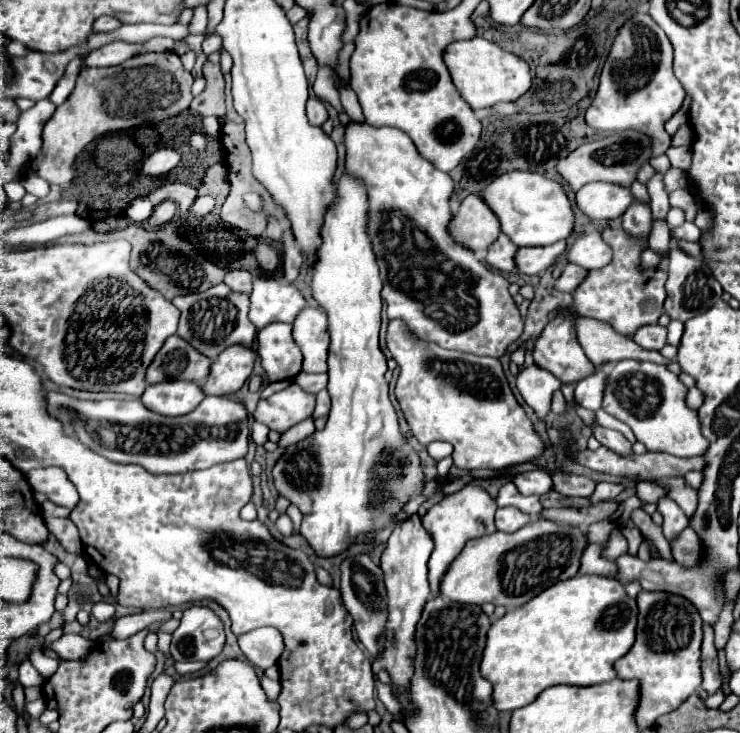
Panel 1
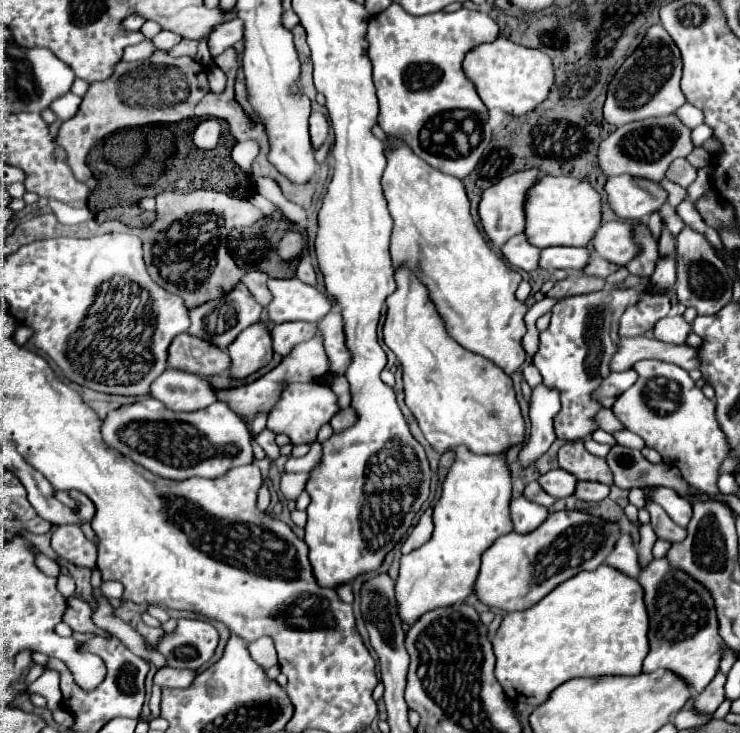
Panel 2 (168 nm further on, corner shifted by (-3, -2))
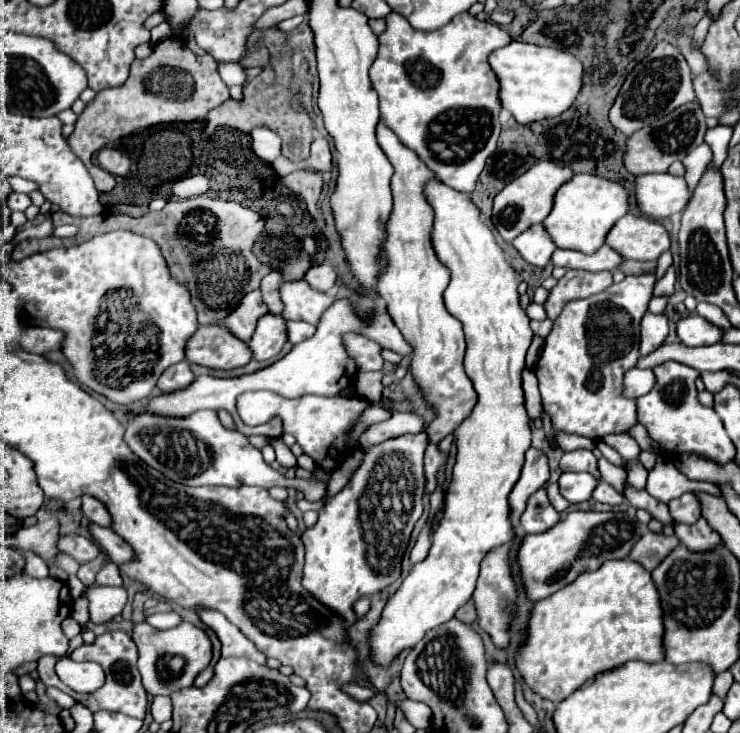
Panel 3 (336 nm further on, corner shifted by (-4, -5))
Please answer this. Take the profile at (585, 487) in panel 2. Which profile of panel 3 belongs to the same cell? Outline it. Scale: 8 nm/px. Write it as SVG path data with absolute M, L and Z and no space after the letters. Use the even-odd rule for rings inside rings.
M600 482L598 488L594 490L594 500L596 502L606 502L610 506L620 506L624 502L624 496L614 486L610 486L606 482Z

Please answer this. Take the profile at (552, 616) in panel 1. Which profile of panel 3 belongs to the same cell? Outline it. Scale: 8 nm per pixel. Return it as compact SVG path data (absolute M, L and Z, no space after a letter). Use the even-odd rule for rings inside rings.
M626 558L604 562L600 570L580 574L572 586L566 586L564 590L558 590L556 594L536 602L528 624L528 640L518 652L516 666L536 694L552 702L562 702L586 680L630 660L664 660L664 622L660 594L650 572L642 564Z

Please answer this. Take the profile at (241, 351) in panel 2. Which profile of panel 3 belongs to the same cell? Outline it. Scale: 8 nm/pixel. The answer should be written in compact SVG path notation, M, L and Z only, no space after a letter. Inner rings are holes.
M264 314L258 320L258 328L248 342L254 360L270 360L274 358L288 340L288 326L284 316Z

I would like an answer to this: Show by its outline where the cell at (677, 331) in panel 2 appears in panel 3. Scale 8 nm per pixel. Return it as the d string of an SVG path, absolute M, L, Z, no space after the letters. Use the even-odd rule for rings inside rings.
M690 314L690 316L682 318L676 324L676 332L678 332L678 336L684 344L686 342L712 342L712 344L718 344L724 336L722 328L718 328L716 324L704 320L698 314Z

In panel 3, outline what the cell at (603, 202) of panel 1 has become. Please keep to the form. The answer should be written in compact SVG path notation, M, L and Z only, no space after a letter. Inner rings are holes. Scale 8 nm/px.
M672 174L636 176L636 198L642 214L652 220L662 220L686 208L692 192L684 178Z

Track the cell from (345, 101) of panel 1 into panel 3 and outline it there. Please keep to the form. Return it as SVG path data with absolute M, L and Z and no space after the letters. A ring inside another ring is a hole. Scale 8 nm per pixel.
M378 122L376 138L386 158L394 166L392 176L392 196L394 206L386 222L386 238L382 240L382 260L384 268L376 280L376 290L388 306L392 320L412 344L412 374L420 388L424 390L426 400L436 408L438 416L426 428L430 436L430 446L424 454L424 476L426 492L432 494L436 488L436 472L446 462L446 454L436 448L436 444L452 434L456 426L472 412L476 404L476 390L464 372L464 332L462 324L448 314L444 306L444 290L450 282L450 270L438 260L432 246L432 224L434 210L424 196L426 182L434 180L436 174L412 152L406 148L398 136L384 124Z

